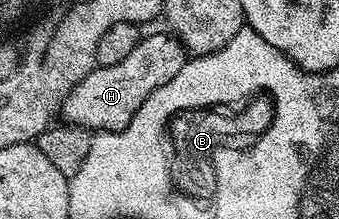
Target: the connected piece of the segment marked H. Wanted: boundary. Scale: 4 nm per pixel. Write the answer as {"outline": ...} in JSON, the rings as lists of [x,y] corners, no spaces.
{"outline":[[[171,33],[152,34],[141,37],[140,43],[122,60],[122,64],[97,66],[82,79],[60,105],[63,121],[70,126],[81,126],[93,132],[121,130],[130,124],[134,112],[142,108],[146,96],[162,84],[174,80],[183,69],[186,51],[180,39]]]}

